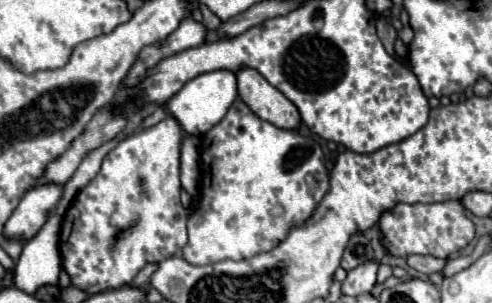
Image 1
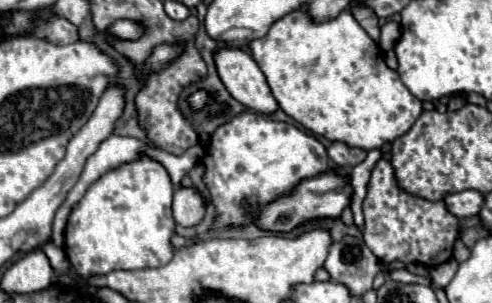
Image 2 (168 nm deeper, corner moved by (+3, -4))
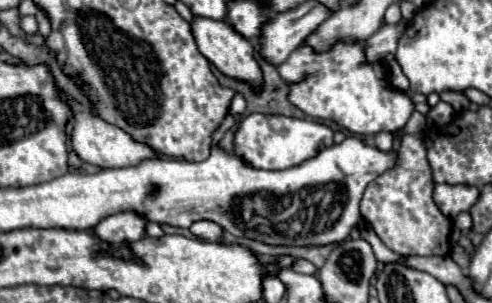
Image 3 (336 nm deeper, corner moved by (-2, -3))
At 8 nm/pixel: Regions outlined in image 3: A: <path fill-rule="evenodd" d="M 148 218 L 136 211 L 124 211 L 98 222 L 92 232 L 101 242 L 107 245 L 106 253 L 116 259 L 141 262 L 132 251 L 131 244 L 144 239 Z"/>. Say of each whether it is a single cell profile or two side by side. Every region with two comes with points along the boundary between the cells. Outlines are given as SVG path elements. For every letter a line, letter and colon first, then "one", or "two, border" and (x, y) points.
A: one

